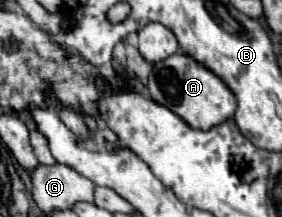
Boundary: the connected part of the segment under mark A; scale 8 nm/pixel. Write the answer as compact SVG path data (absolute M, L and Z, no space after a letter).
M177 51L165 61L159 61L155 69L169 69L169 71L155 71L149 75L149 83L147 83L149 97L155 103L169 107L175 115L181 115L181 119L185 119L189 127L209 131L209 127L215 127L217 123L225 123L227 119L233 117L237 109L235 95L217 75L213 75L207 67L199 65L195 59Z

